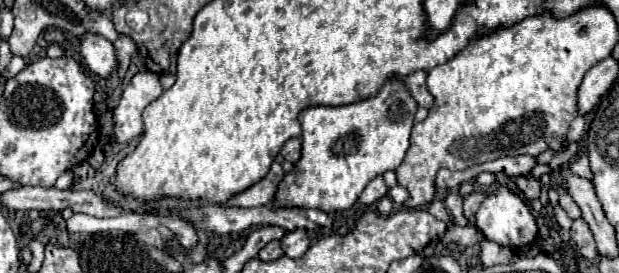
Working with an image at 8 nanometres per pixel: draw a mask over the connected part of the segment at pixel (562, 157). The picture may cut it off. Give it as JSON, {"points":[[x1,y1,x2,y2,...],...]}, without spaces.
{"points":[[573,142,563,152,556,153,548,164,551,172,556,170,556,168,560,168,562,163,569,163,570,159,578,153,578,150,579,144,577,142]]}

